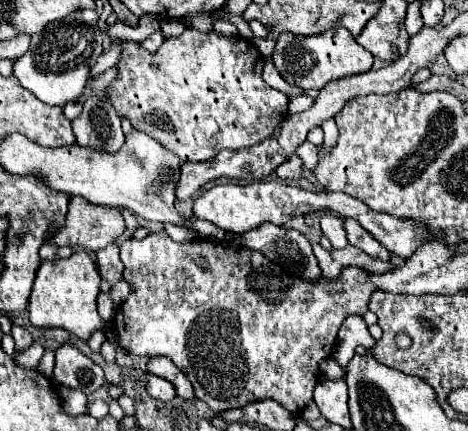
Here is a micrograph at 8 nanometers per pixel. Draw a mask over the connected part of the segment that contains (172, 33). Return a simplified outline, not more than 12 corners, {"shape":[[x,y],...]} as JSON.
{"shape":[[164,19],[160,31],[164,37],[178,37],[186,25],[180,19]]}

